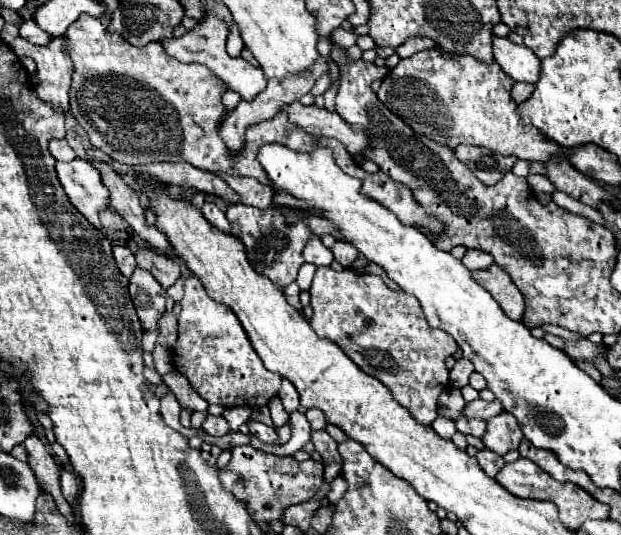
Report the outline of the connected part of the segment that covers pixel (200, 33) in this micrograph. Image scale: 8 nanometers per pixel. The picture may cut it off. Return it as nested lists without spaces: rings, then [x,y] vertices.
[[[208,16],[206,20],[202,20],[200,24],[196,24],[192,30],[188,30],[184,36],[180,38],[170,38],[170,40],[162,40],[162,46],[166,48],[168,56],[174,56],[176,60],[182,62],[196,62],[196,64],[204,64],[206,68],[210,68],[230,90],[236,90],[244,100],[254,100],[268,84],[268,78],[264,76],[262,68],[252,66],[250,62],[246,62],[244,58],[232,58],[226,52],[226,36],[229,29],[226,22],[218,16]]]

